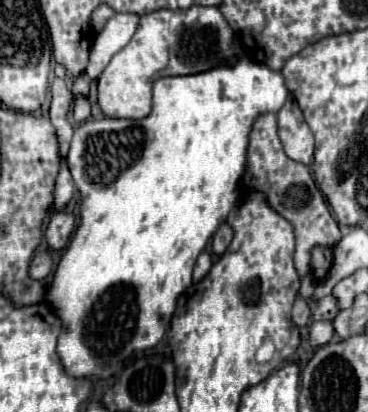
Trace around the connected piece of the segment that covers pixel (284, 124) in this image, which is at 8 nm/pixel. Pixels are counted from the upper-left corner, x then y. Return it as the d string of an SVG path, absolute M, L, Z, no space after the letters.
M289 97L281 111L277 113L279 121L279 139L283 143L285 153L299 163L309 165L313 161L313 133L303 119L297 101Z

